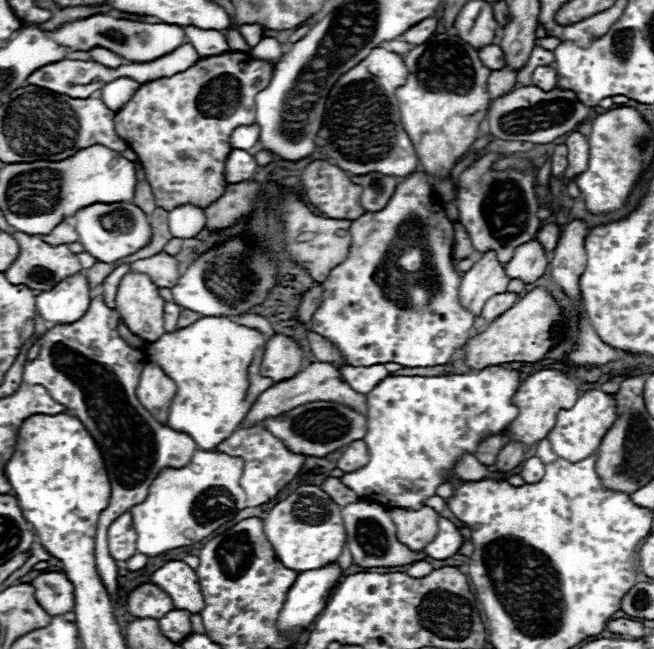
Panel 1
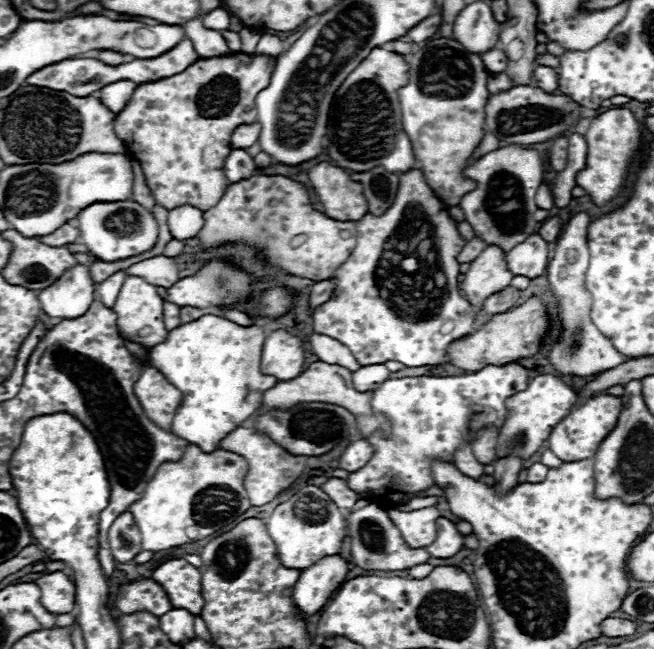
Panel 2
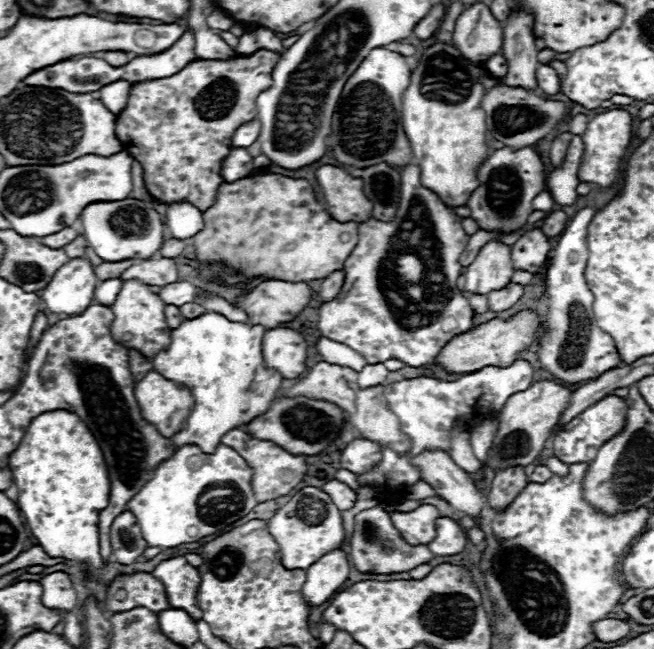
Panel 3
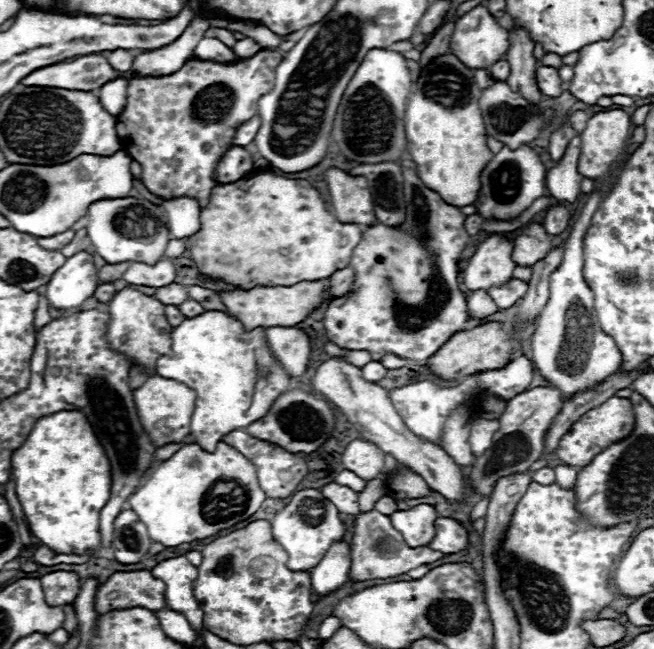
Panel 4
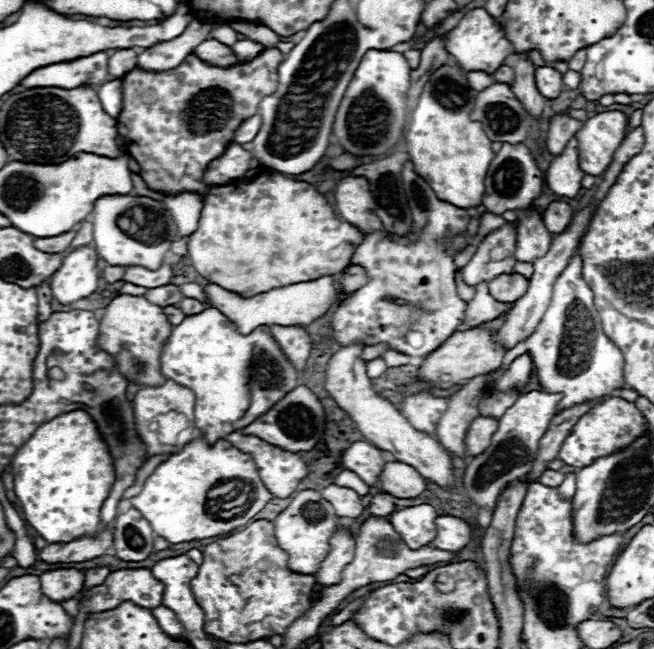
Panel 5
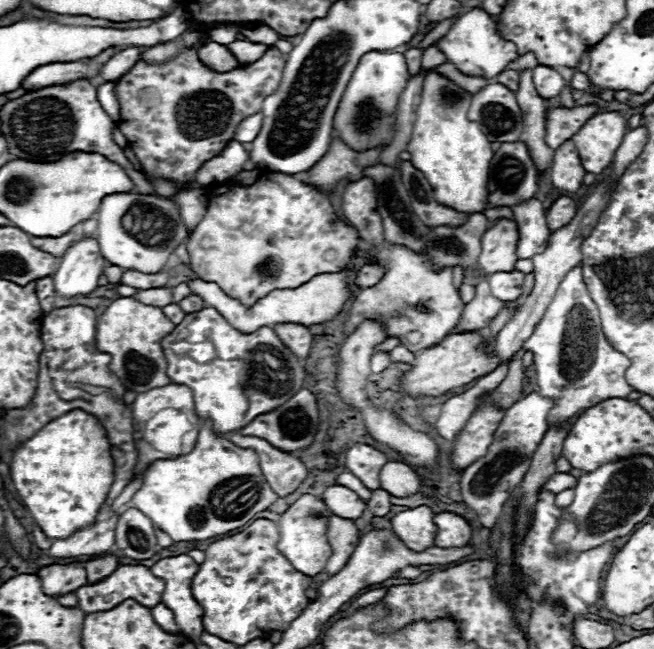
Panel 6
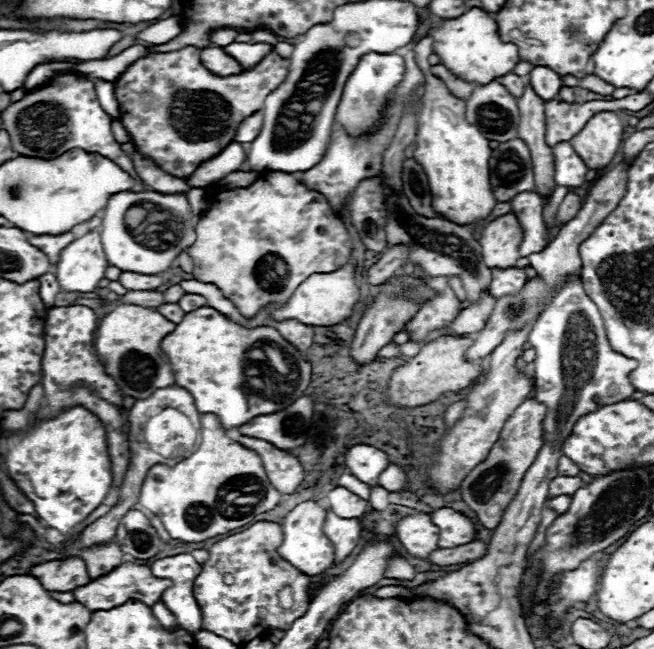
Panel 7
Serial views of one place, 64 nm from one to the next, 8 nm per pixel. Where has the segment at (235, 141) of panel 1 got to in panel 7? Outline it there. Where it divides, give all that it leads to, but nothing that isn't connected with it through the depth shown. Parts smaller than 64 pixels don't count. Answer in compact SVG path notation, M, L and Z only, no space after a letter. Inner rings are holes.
M252 114L248 116L236 130L236 142L252 142L262 130L262 114Z

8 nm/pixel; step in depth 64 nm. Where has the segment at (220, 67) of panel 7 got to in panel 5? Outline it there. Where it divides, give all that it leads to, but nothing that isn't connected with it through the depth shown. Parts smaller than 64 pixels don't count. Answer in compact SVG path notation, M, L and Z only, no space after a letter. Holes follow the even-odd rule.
M204 40L204 42L200 42L200 46L196 46L194 54L200 60L208 62L208 64L224 66L224 68L226 66L234 66L238 62L236 56L234 56L234 52L232 52L232 48L226 46L226 44L222 44L222 42L218 42L218 40Z

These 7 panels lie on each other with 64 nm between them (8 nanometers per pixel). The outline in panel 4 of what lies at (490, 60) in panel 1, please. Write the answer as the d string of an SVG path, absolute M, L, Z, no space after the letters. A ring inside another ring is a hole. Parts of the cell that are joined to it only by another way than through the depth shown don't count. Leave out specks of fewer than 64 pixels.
M504 58L498 60L498 62L494 62L494 64L490 66L490 74L492 74L494 80L506 80L508 74L510 74L510 66L508 66L508 62L506 62Z

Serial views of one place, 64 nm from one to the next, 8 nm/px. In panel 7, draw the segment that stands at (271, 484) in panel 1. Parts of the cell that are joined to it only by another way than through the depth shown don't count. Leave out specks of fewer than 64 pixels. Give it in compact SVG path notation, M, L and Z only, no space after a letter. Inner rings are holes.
M228 430L228 436L232 440L236 440L238 444L242 444L244 448L254 450L262 458L266 476L280 494L292 494L298 488L298 484L304 480L304 476L306 476L304 468L302 468L300 460L296 456L292 456L290 452L280 450L266 440L242 436L236 430Z

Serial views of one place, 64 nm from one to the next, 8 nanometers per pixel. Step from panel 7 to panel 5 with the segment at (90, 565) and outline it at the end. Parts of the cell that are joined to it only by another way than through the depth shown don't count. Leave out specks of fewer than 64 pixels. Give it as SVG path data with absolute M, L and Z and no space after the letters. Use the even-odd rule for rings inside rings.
M92 568L86 572L86 578L84 578L84 590L90 590L92 586L98 586L100 582L104 582L104 578L108 576L108 568Z

